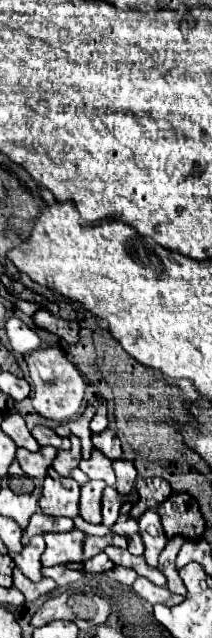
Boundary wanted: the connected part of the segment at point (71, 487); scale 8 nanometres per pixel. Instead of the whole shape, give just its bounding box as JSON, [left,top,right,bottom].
[39,468,111,536]

